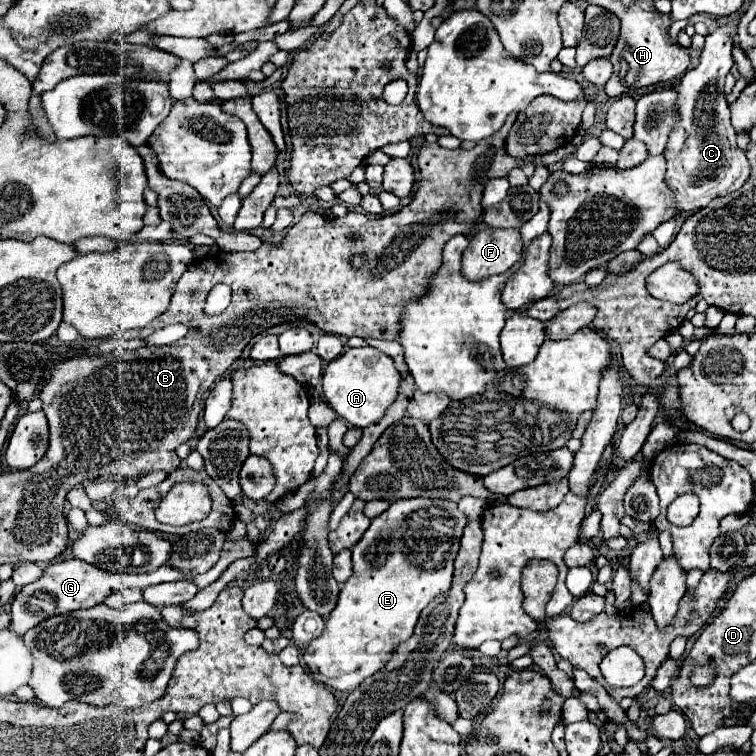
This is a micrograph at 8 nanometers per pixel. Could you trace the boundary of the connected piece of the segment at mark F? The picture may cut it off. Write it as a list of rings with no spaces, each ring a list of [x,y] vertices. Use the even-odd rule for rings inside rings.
[[[483,228],[463,252],[463,274],[467,280],[483,280],[507,272],[521,258],[521,234],[515,228]]]

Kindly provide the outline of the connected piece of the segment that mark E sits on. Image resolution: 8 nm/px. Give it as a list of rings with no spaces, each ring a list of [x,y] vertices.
[[[407,498],[393,502],[383,514],[371,520],[365,536],[353,546],[353,574],[343,584],[335,610],[325,622],[325,630],[315,638],[305,654],[303,662],[307,664],[313,678],[331,686],[333,690],[351,692],[365,678],[381,670],[389,660],[395,648],[409,640],[421,610],[443,592],[449,592],[453,578],[453,560],[459,550],[459,538],[467,524],[467,516],[457,510],[457,504],[451,500],[433,500],[433,498]]]

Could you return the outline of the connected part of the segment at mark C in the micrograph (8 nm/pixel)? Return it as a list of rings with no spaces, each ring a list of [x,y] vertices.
[[[727,22],[711,32],[705,40],[701,62],[693,70],[685,72],[685,76],[673,88],[677,92],[677,124],[669,132],[665,146],[665,182],[675,192],[677,212],[705,208],[713,198],[739,190],[751,174],[745,152],[737,148],[735,130],[731,126],[731,112],[723,92],[725,76],[733,66],[731,48],[735,32],[737,22]]]

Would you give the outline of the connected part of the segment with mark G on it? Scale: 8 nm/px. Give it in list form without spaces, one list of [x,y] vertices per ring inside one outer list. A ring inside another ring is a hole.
[[[77,558],[63,560],[63,562],[51,562],[43,570],[43,576],[39,580],[23,586],[23,590],[13,598],[13,602],[11,602],[11,630],[15,634],[23,636],[29,628],[43,622],[49,616],[67,614],[67,612],[81,610],[81,608],[93,608],[117,590],[125,590],[125,588],[141,588],[143,590],[153,584],[175,582],[175,580],[185,580],[185,576],[181,576],[181,572],[173,572],[173,568],[165,568],[165,566],[161,566],[155,572],[145,572],[145,574],[113,574],[113,572],[93,568],[91,564],[83,564],[83,560],[77,560]]]

